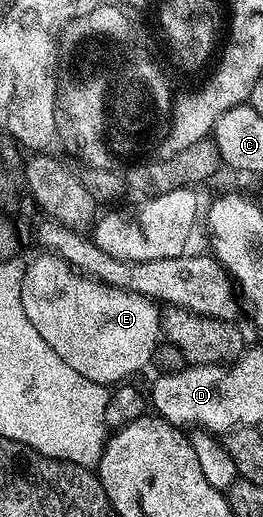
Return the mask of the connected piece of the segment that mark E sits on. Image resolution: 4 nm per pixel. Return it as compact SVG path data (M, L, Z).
M47 252L37 253L33 262L24 268L22 280L22 308L26 308L26 320L38 328L38 336L60 357L78 376L94 380L98 384L111 387L123 383L131 374L136 374L144 365L156 357L156 348L162 342L162 310L150 298L141 294L131 294L113 286L103 286L91 278L67 266L61 258Z

